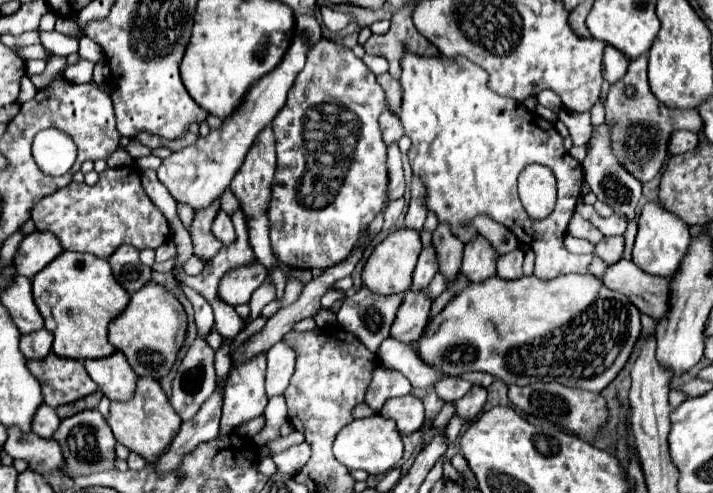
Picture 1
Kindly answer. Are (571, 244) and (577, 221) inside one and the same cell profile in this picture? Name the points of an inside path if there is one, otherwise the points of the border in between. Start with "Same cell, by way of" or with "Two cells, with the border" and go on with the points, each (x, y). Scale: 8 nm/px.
Two cells, with the border (568, 233), (570, 233), (572, 236), (575, 236), (576, 238), (583, 238), (589, 240), (590, 242), (593, 242), (595, 245)

